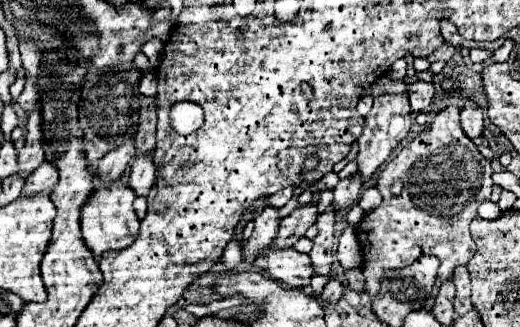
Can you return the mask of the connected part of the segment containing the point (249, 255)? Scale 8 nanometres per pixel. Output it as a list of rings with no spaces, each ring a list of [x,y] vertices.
[[[267,206],[259,216],[255,216],[255,230],[251,234],[249,240],[245,240],[243,244],[243,258],[247,264],[253,264],[253,260],[257,258],[257,254],[261,250],[265,250],[271,240],[275,238],[277,234],[277,228],[279,228],[279,218],[277,218],[277,208],[271,208]]]

